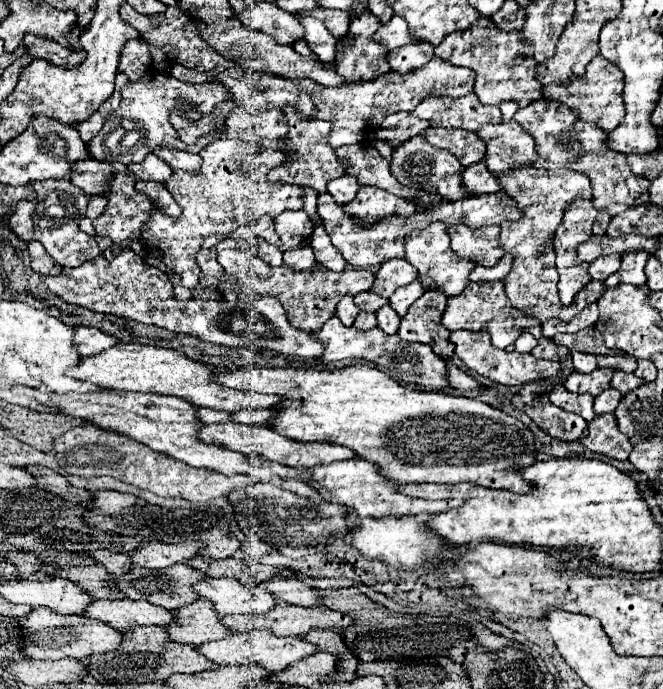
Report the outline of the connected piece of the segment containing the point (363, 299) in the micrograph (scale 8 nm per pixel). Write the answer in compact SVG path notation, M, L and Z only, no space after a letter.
M360 292L360 296L354 296L354 304L362 310L362 312L378 312L388 300L382 296L376 296L372 292Z

